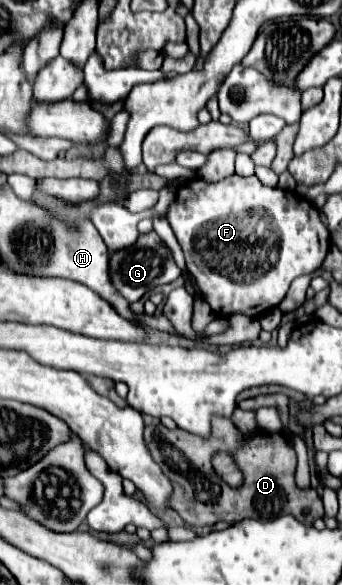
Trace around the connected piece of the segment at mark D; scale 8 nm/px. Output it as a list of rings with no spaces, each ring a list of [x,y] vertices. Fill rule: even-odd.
[[[213,416],[211,426],[213,428],[209,436],[197,436],[181,428],[169,430],[165,426],[147,426],[145,430],[147,450],[151,458],[163,468],[163,472],[169,474],[175,488],[171,506],[179,512],[185,524],[211,526],[219,520],[227,524],[237,524],[245,518],[269,520],[273,516],[291,514],[301,524],[313,526],[317,518],[323,518],[323,504],[317,492],[313,488],[299,490],[295,486],[297,458],[283,434],[255,436],[243,446],[241,434],[229,418]],[[215,450],[235,452],[235,460],[245,474],[245,484],[241,488],[227,488],[227,484],[215,474],[215,470],[211,468],[211,456]]]

